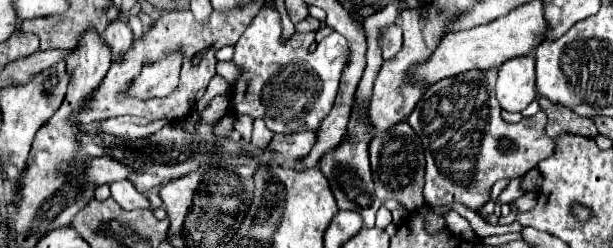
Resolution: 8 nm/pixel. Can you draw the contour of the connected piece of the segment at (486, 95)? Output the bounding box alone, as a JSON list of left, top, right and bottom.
[410,70,556,210]

